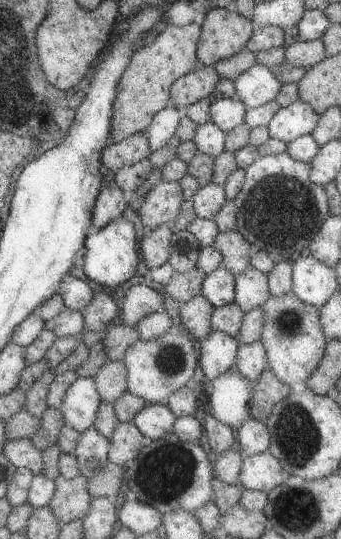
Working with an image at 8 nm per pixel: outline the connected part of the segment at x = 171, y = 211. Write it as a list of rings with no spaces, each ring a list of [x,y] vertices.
[[[176,182],[156,183],[138,207],[137,215],[148,232],[161,224],[170,224],[178,214],[183,198]]]

